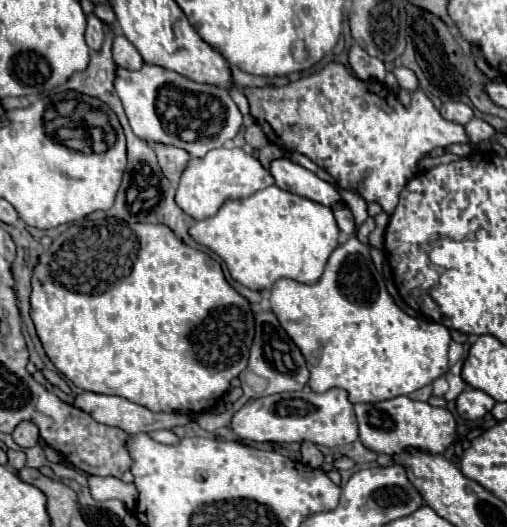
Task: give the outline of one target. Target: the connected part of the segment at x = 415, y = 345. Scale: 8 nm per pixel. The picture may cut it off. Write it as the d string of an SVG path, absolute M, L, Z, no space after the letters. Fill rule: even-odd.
M356 236L340 244L326 264L324 274L316 284L300 284L290 278L280 278L270 296L270 306L286 334L304 354L310 370L312 392L326 392L330 388L342 388L348 392L348 400L356 402L382 402L402 394L410 394L448 370L448 346L450 332L446 326L430 324L420 318L404 314L390 294L386 292L382 276L376 272L370 250Z

